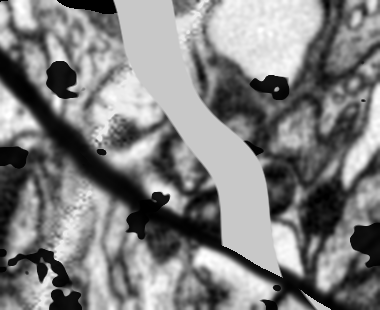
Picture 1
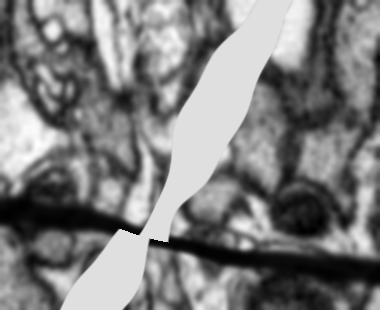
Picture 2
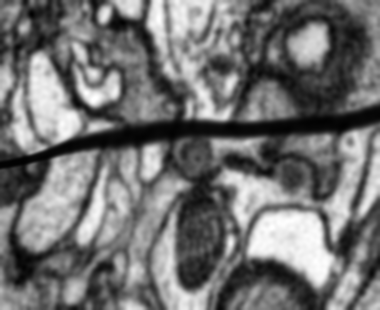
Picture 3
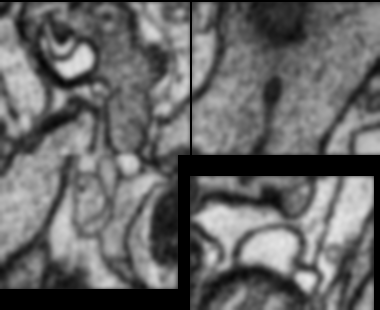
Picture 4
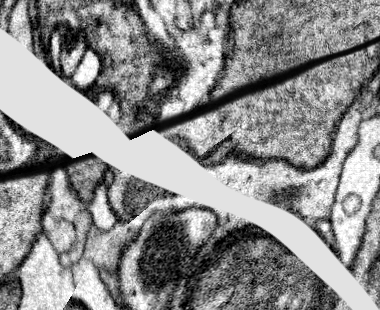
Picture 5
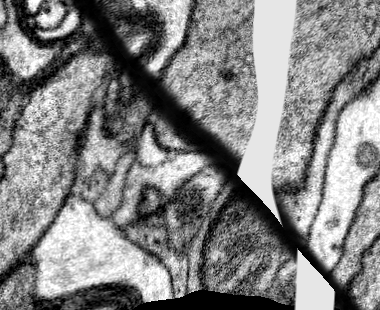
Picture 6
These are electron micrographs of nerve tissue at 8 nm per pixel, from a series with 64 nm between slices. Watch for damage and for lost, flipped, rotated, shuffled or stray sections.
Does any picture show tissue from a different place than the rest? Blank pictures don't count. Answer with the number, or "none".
none

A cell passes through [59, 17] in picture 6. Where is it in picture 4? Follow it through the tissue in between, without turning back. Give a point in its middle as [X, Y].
[61, 49]

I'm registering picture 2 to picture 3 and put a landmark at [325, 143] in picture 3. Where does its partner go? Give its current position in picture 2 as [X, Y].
[331, 176]

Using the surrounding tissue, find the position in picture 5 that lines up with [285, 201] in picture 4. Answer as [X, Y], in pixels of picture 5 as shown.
[302, 159]

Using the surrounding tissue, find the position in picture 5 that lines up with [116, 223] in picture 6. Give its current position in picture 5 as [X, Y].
[72, 273]

